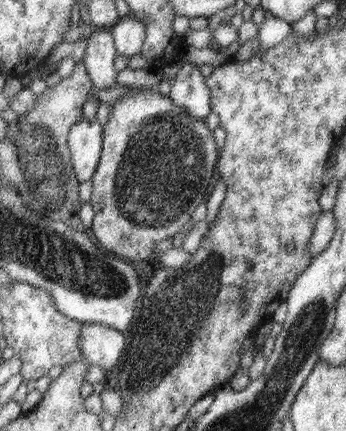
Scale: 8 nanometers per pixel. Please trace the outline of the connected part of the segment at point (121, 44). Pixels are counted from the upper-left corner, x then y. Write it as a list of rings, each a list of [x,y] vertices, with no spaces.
[[[125,16],[110,28],[117,55],[130,57],[143,51],[146,43],[146,26],[139,18]]]

